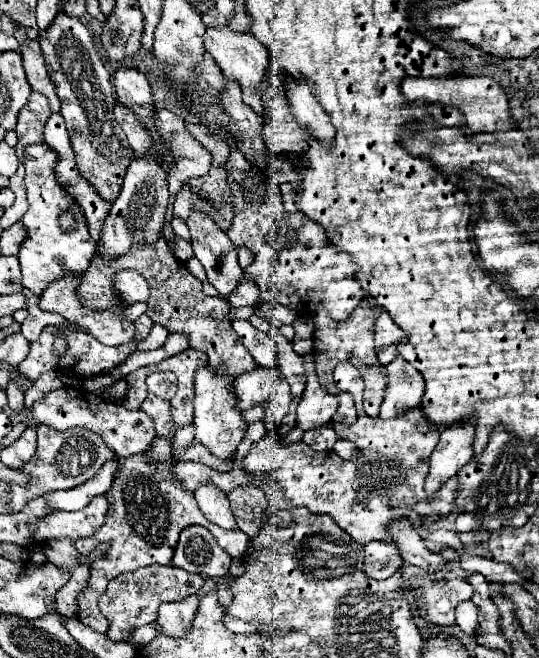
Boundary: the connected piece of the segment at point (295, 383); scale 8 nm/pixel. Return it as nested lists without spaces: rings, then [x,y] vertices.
[[[252,314],[252,316],[250,316],[250,318],[248,318],[248,322],[250,322],[250,324],[252,324],[252,326],[254,326],[254,328],[258,328],[258,330],[262,330],[262,332],[270,332],[270,336],[266,334],[266,336],[268,336],[268,338],[270,338],[270,342],[274,342],[274,346],[276,346],[276,360],[278,360],[278,368],[280,368],[280,374],[284,374],[284,380],[288,380],[288,386],[290,386],[290,394],[292,394],[292,401],[298,401],[298,404],[301,400],[303,391],[305,389],[305,383],[306,383],[306,378],[305,378],[305,370],[304,368],[302,368],[302,358],[300,358],[300,356],[298,356],[298,354],[296,354],[296,352],[294,352],[294,350],[292,350],[292,342],[288,342],[288,340],[286,340],[286,338],[284,338],[284,336],[282,336],[279,332],[279,329],[273,326],[270,326],[270,324],[268,324],[268,322],[266,322],[266,320],[264,320],[264,318],[260,318],[260,316],[256,316],[256,314]]]

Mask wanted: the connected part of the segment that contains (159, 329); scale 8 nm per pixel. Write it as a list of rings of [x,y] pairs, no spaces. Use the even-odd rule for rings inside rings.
[[[154,324],[150,334],[138,344],[138,350],[154,350],[154,348],[160,348],[168,338],[168,332],[164,330],[164,326],[160,324]]]

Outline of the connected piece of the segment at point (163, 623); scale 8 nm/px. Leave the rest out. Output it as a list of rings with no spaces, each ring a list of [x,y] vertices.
[[[192,594],[180,602],[164,602],[164,606],[160,606],[160,614],[158,614],[158,624],[160,624],[160,632],[168,634],[168,636],[180,636],[186,634],[192,616],[198,610],[198,596]]]

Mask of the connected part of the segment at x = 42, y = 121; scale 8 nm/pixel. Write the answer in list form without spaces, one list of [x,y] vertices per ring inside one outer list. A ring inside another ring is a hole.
[[[32,92],[28,98],[28,104],[18,114],[18,124],[16,124],[16,134],[18,134],[16,154],[18,154],[18,158],[22,158],[26,146],[44,142],[44,126],[46,126],[48,118],[50,118],[48,100],[40,92]]]

